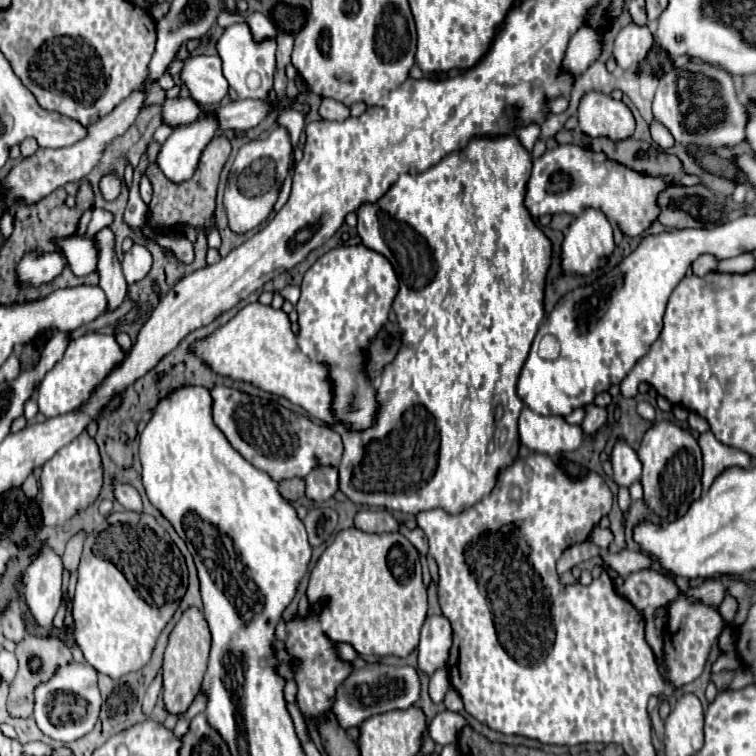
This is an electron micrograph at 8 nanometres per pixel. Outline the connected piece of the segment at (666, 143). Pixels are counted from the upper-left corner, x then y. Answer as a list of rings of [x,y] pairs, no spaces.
[[[654,122],[650,126],[650,132],[652,132],[652,140],[662,148],[662,150],[670,150],[674,146],[674,138],[670,136],[670,132],[666,132],[666,128],[662,128],[662,124]]]

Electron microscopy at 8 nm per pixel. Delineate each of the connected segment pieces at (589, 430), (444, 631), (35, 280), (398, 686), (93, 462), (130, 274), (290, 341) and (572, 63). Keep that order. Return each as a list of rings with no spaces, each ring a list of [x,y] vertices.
[[[588,404],[588,406],[586,406],[586,418],[582,420],[582,430],[584,430],[584,434],[594,434],[598,428],[602,428],[602,426],[606,424],[606,420],[608,420],[606,408]]]
[[[444,616],[426,618],[422,632],[420,632],[420,642],[418,642],[418,670],[422,670],[424,674],[430,676],[438,668],[446,668],[450,646],[452,646],[452,626],[450,626],[450,622]]]
[[[30,252],[18,264],[18,280],[22,284],[40,286],[42,282],[54,280],[54,276],[58,276],[66,264],[68,262],[66,262],[64,254],[52,252],[52,254],[38,256],[38,254]]]
[[[370,664],[360,670],[354,670],[348,680],[338,688],[336,702],[334,702],[334,714],[342,728],[350,728],[356,724],[362,724],[366,718],[398,710],[398,708],[410,708],[416,704],[420,696],[420,680],[418,670],[412,666],[388,666],[388,664]]]
[[[84,430],[76,440],[60,448],[54,458],[50,458],[42,466],[40,474],[40,510],[42,510],[42,520],[46,526],[62,526],[68,522],[74,514],[86,510],[92,506],[100,494],[104,480],[104,468],[102,468],[102,458],[96,440]]]
[[[134,244],[124,254],[122,270],[124,270],[124,276],[126,276],[128,284],[134,284],[134,282],[140,282],[142,278],[146,278],[146,274],[150,272],[150,268],[152,268],[152,256],[150,256],[150,252],[148,252],[146,246]]]
[[[260,302],[246,304],[212,334],[202,340],[194,340],[190,344],[190,352],[214,374],[250,382],[264,392],[282,396],[292,404],[302,406],[312,418],[318,418],[326,424],[334,422],[334,416],[330,412],[328,368],[324,364],[306,360],[298,352],[290,320],[282,310],[274,310]]]
[[[582,26],[568,44],[568,52],[564,58],[564,68],[570,70],[572,74],[580,76],[586,72],[586,68],[598,60],[602,50],[602,38],[600,32],[594,30],[592,26]]]

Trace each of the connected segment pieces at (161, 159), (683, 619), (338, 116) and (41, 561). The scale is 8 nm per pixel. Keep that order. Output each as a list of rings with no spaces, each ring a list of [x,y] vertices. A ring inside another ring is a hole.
[[[214,118],[196,120],[186,128],[174,128],[156,156],[156,164],[164,176],[174,184],[190,180],[196,172],[202,150],[212,140],[216,130],[218,126]]]
[[[686,596],[670,604],[668,606],[668,628],[664,636],[664,660],[658,664],[662,676],[674,686],[682,686],[682,684],[696,680],[704,670],[708,652],[712,644],[718,640],[722,626],[724,626],[724,620],[716,612],[714,606],[690,602]]]
[[[324,98],[320,108],[318,108],[318,114],[324,120],[346,120],[346,116],[350,116],[350,110],[342,102],[338,102],[338,100]]]
[[[44,548],[26,570],[26,604],[34,620],[48,628],[62,602],[62,560]]]

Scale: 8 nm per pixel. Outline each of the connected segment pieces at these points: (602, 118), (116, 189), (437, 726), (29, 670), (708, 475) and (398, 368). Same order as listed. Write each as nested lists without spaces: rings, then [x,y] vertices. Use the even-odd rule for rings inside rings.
[[[588,92],[582,102],[580,102],[580,108],[578,108],[578,122],[580,122],[580,128],[584,134],[596,138],[596,136],[606,136],[610,140],[626,140],[634,134],[634,128],[636,128],[636,122],[634,122],[634,116],[632,112],[628,110],[628,106],[624,106],[624,102],[618,102],[610,96],[604,96],[600,92]]]
[[[112,170],[101,178],[99,186],[106,200],[114,200],[114,198],[118,198],[122,184],[117,174]]]
[[[444,710],[434,716],[434,720],[428,724],[428,734],[438,744],[454,744],[458,738],[458,732],[466,726],[466,718],[462,714]]]
[[[26,636],[18,646],[16,646],[16,658],[18,658],[18,674],[10,686],[8,694],[8,714],[12,718],[32,718],[34,710],[34,688],[42,682],[48,682],[58,668],[66,666],[72,662],[72,652],[70,648],[60,642],[58,638],[38,638],[38,636]]]
[[[712,432],[700,434],[698,444],[702,450],[702,487],[704,491],[712,486],[714,478],[718,474],[722,474],[726,468],[732,468],[732,466],[748,468],[748,464],[750,464],[750,456],[746,452],[718,442]]]
[[[510,136],[474,138],[460,154],[446,156],[434,168],[418,176],[416,182],[396,182],[384,198],[380,198],[374,204],[364,204],[358,210],[358,234],[364,246],[384,254],[394,266],[400,280],[400,292],[394,298],[394,312],[402,334],[402,348],[398,350],[396,358],[384,368],[380,376],[380,386],[378,386],[380,410],[376,416],[376,426],[364,432],[334,426],[344,440],[344,456],[338,466],[338,486],[340,486],[340,492],[344,492],[354,504],[382,506],[382,508],[398,510],[406,514],[418,514],[430,508],[442,508],[450,514],[458,514],[474,506],[478,500],[486,498],[492,492],[500,470],[512,466],[512,462],[516,460],[518,448],[520,448],[518,416],[522,410],[522,400],[516,394],[516,382],[518,382],[522,364],[526,362],[526,356],[530,352],[530,344],[544,318],[544,286],[546,286],[546,272],[552,262],[552,242],[534,224],[528,208],[524,206],[530,168],[532,168],[532,158],[526,152],[526,148],[518,142],[518,138],[510,138]],[[498,406],[504,408],[504,414],[500,420],[496,420]]]

